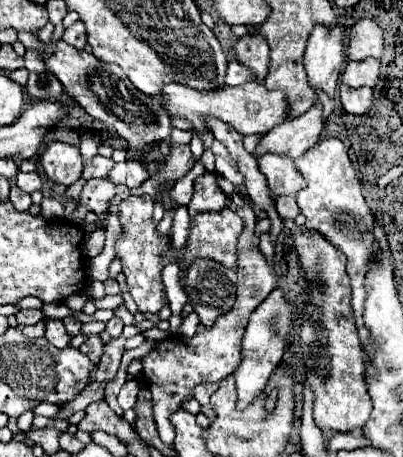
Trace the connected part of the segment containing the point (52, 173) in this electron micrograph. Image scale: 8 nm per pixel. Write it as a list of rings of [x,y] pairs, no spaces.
[[[64,142],[48,144],[46,150],[42,152],[40,164],[50,180],[64,186],[72,186],[76,180],[80,180],[82,170],[84,170],[80,150]]]

